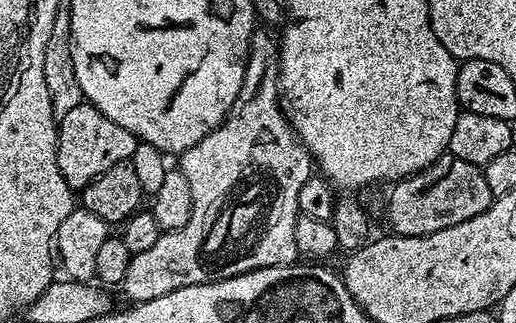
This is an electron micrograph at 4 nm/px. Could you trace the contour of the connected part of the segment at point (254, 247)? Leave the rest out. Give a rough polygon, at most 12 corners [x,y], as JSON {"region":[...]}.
{"region":[[251,33],[221,127],[178,157],[181,230],[131,257],[144,304],[300,259],[313,161]]}

